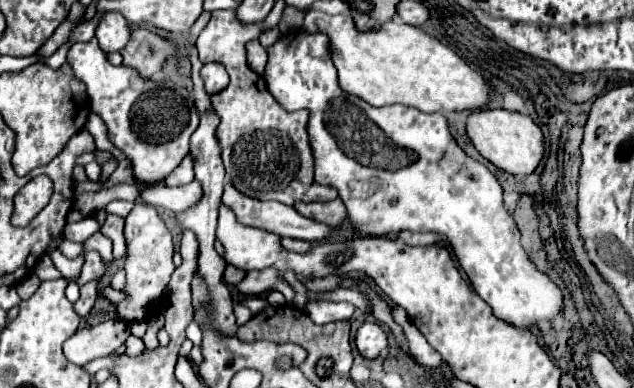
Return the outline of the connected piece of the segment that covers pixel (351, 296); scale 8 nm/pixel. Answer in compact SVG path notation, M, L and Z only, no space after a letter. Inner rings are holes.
M336 289L336 291L330 291L330 293L322 293L320 297L322 297L322 299L332 299L332 301L348 301L348 303L352 303L354 307L358 307L358 309L370 313L370 311L368 311L368 301L366 301L366 297L364 297L360 291L356 291L356 289Z

